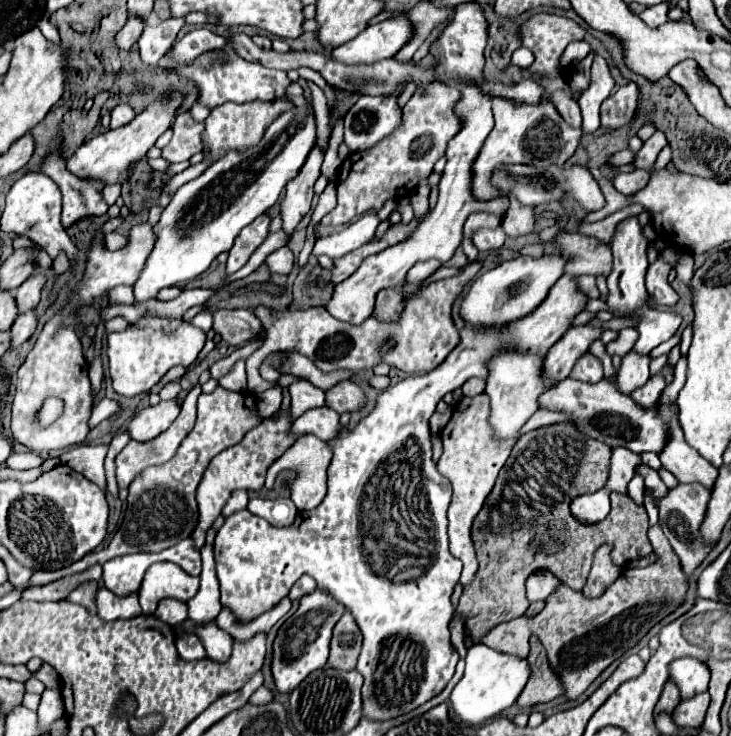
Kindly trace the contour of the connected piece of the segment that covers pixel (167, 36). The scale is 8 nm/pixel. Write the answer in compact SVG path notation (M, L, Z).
M170 18L160 22L158 26L146 26L142 38L138 40L140 60L146 66L154 66L174 44L176 34L184 26L184 18Z

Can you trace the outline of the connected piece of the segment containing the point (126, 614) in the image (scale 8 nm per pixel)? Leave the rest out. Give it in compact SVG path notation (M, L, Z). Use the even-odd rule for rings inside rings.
M98 584L96 606L97 615L102 620L120 620L120 618L122 620L126 620L126 618L130 620L130 618L142 614L142 608L138 604L138 596L136 594L120 598L120 596L112 594L108 588L104 588L102 584Z

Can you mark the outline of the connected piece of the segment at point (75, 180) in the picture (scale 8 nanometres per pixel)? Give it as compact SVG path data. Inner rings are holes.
M52 154L42 166L44 174L56 182L62 192L62 226L68 230L82 218L102 216L108 204L102 198L102 180L82 180L66 170L64 158Z

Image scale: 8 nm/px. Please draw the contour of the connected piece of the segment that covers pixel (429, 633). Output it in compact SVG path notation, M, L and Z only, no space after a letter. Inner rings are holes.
M562 276L550 290L548 298L532 312L528 314L526 318L520 318L512 324L506 324L504 328L500 328L498 332L488 332L488 330L474 330L474 328L462 328L460 330L460 344L448 354L448 358L438 366L434 368L432 372L424 374L424 376L410 376L402 382L398 382L396 386L390 386L388 390L384 390L380 396L378 396L378 402L376 402L376 408L364 418L360 420L360 424L348 432L346 428L342 428L340 436L336 440L330 440L330 448L334 452L332 456L332 462L330 462L330 468L328 468L328 496L324 498L324 502L310 510L310 512L298 512L294 524L290 526L272 526L268 524L264 518L260 516L254 516L250 514L248 510L238 510L238 512L232 512L224 526L218 530L216 534L216 546L214 546L214 552L216 552L216 568L218 568L218 580L220 585L220 602L226 608L230 608L230 612L236 616L236 620L240 624L246 624L246 622L252 622L254 618L262 616L264 612L268 612L268 608L274 608L274 604L278 604L278 600L286 598L290 588L294 586L294 582L302 576L302 574L308 574L313 576L317 582L318 588L324 588L328 590L338 602L342 602L354 616L358 628L362 630L364 634L364 644L362 644L362 652L360 652L360 658L358 658L358 664L356 664L356 670L364 676L364 686L362 686L362 702L364 702L364 716L370 718L370 720L390 720L390 718L396 718L400 714L406 714L406 712L412 712L414 708L418 708L422 702L428 702L430 698L434 698L436 694L440 694L444 690L444 686L450 682L450 678L454 676L454 670L456 670L456 664L458 664L458 652L456 648L452 646L450 642L450 630L448 630L448 624L454 616L454 606L450 602L450 596L454 592L454 586L456 582L460 580L460 572L462 572L462 562L458 558L454 558L448 550L448 534L446 534L446 528L448 528L448 520L446 520L446 510L450 506L450 500L452 500L452 488L450 488L450 482L436 470L436 464L432 462L432 442L430 442L430 428L428 428L428 420L430 416L434 414L436 410L436 404L448 394L448 392L454 392L456 388L460 388L468 378L472 376L478 376L478 378L486 378L486 362L500 350L516 350L516 352L530 352L530 354L538 354L538 356L544 356L564 334L566 330L572 326L574 318L586 310L586 304L588 304L588 296L578 288L576 284L576 278L574 276ZM388 528L392 528L390 532L394 532L398 538L404 538L408 542L414 542L422 552L424 552L424 566L416 566L416 568L400 568L400 574L388 574L388 566L376 566L376 558L374 558L374 548L376 548L376 540L380 540L380 534L386 534Z

